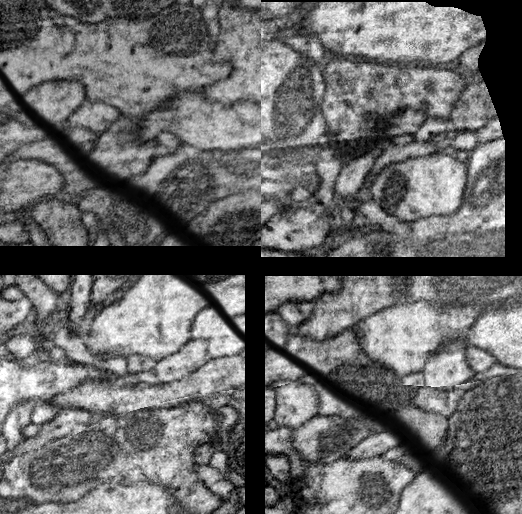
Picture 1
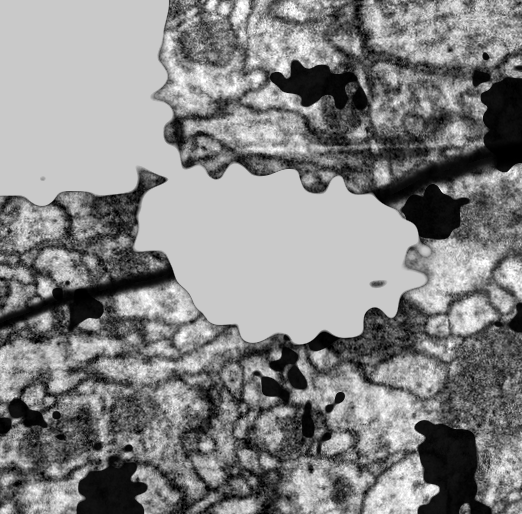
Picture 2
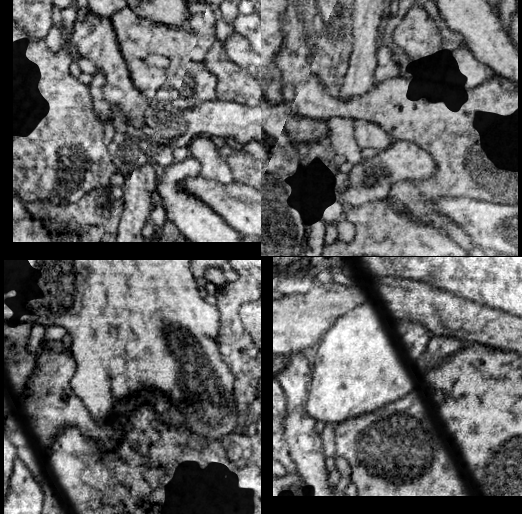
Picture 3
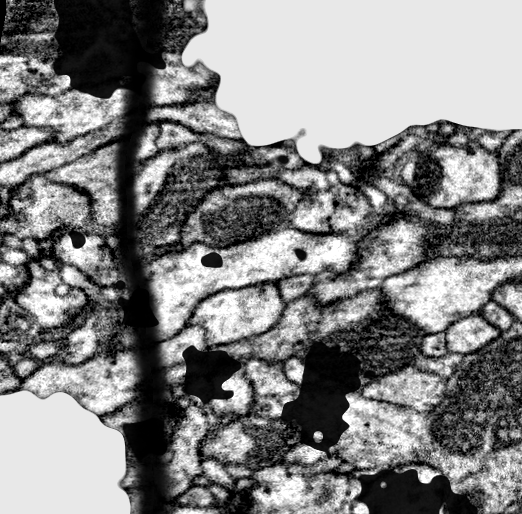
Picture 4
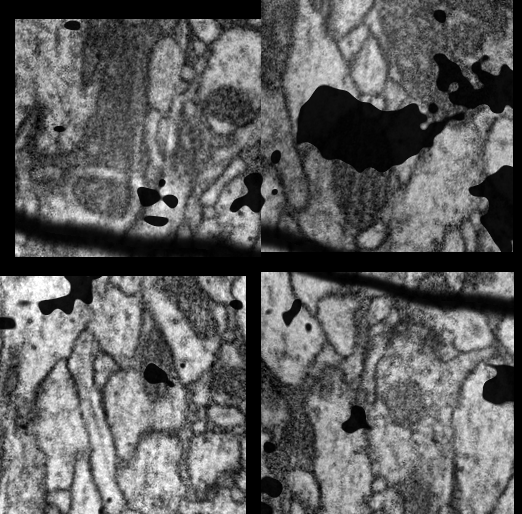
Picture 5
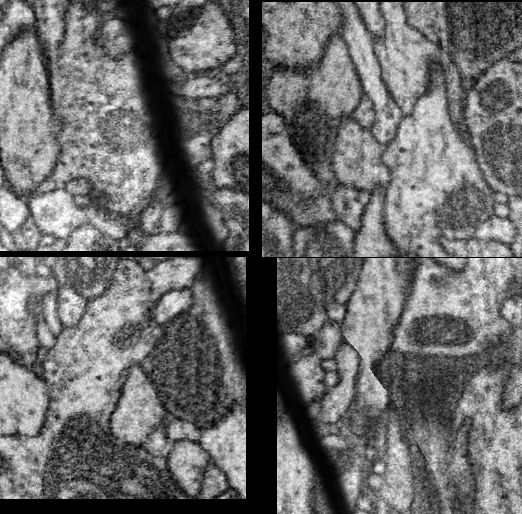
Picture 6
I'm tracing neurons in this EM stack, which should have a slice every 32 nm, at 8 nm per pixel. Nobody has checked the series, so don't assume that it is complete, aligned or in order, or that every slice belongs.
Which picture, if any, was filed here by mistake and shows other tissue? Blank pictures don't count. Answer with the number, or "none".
3

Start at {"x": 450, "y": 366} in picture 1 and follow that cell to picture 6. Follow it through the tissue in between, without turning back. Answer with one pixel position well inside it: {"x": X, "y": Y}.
{"x": 187, "y": 461}

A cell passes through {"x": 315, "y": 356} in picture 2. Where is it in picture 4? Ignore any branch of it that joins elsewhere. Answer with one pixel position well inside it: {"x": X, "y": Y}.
{"x": 296, "y": 371}

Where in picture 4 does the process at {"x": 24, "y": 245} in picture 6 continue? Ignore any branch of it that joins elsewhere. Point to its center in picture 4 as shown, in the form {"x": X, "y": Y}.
{"x": 199, "y": 496}

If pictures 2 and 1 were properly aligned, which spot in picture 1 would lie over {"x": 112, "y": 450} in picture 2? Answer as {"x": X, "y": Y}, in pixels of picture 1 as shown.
{"x": 125, "y": 471}

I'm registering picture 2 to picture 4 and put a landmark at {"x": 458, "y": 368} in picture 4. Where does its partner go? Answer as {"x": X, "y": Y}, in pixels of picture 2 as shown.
{"x": 460, "y": 353}

